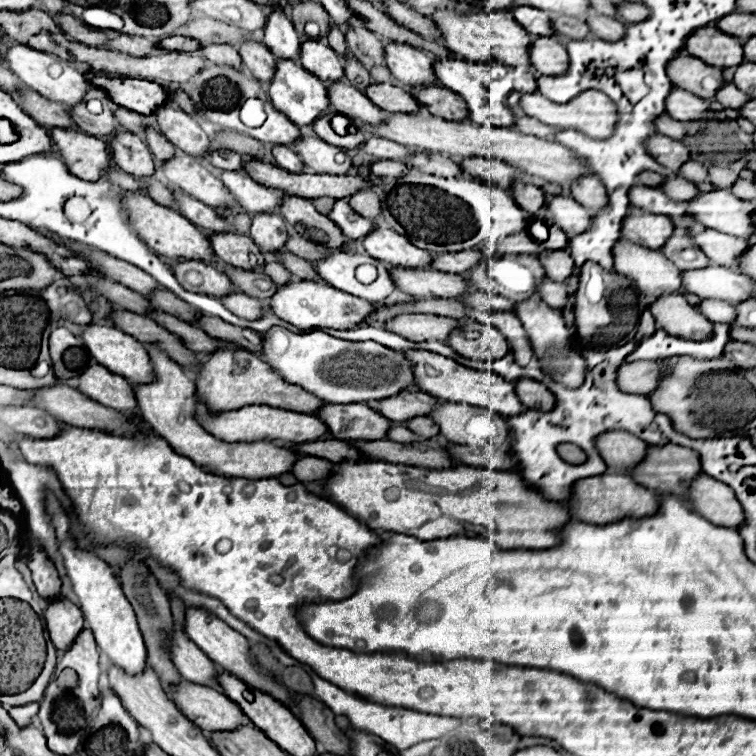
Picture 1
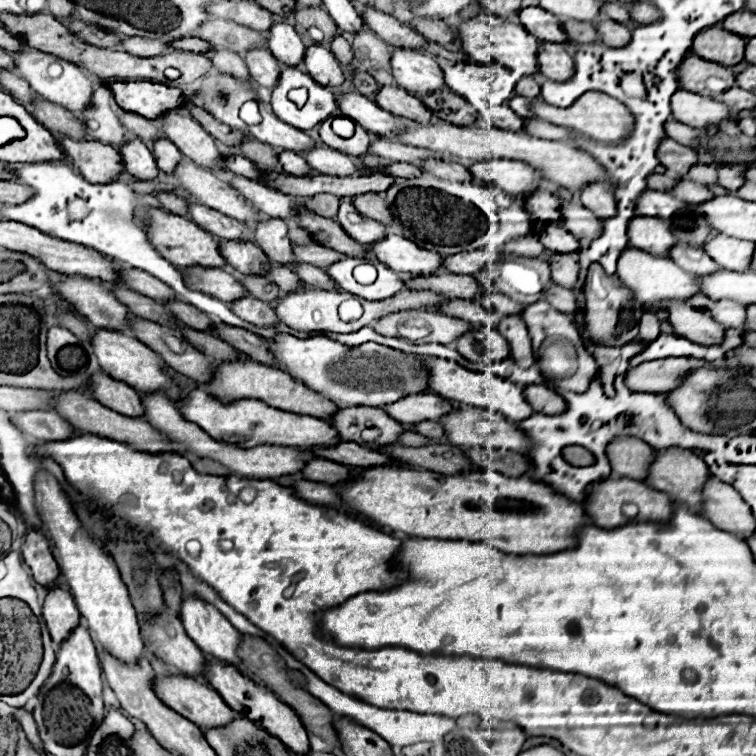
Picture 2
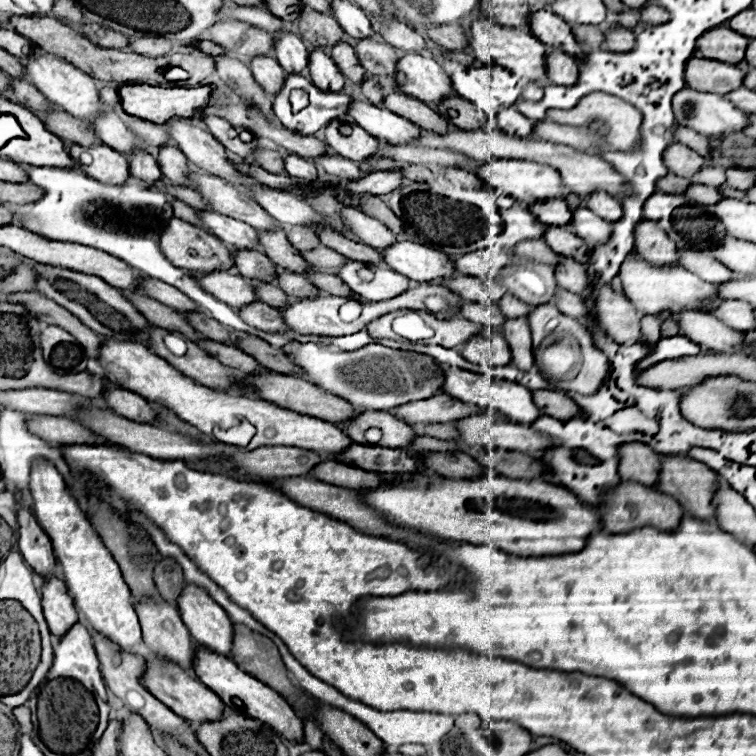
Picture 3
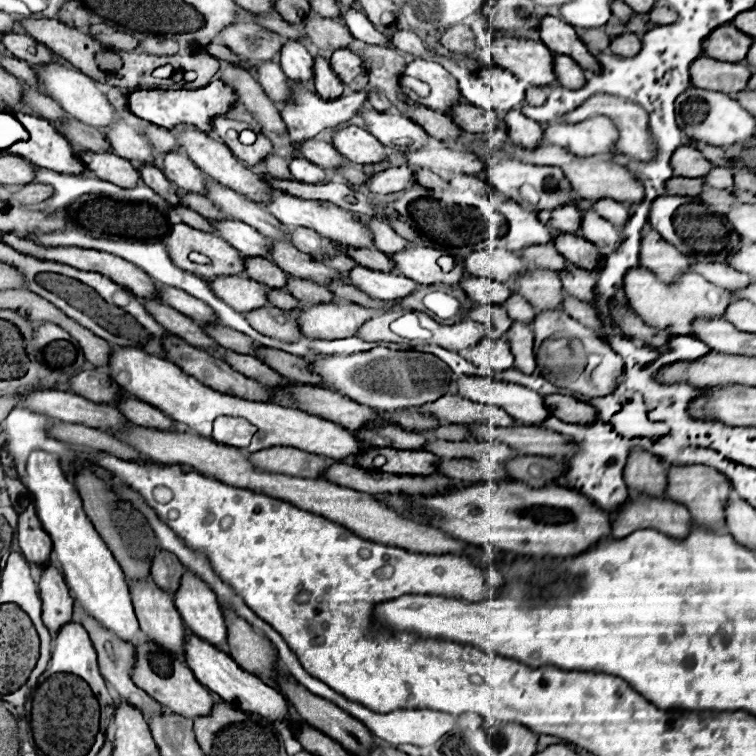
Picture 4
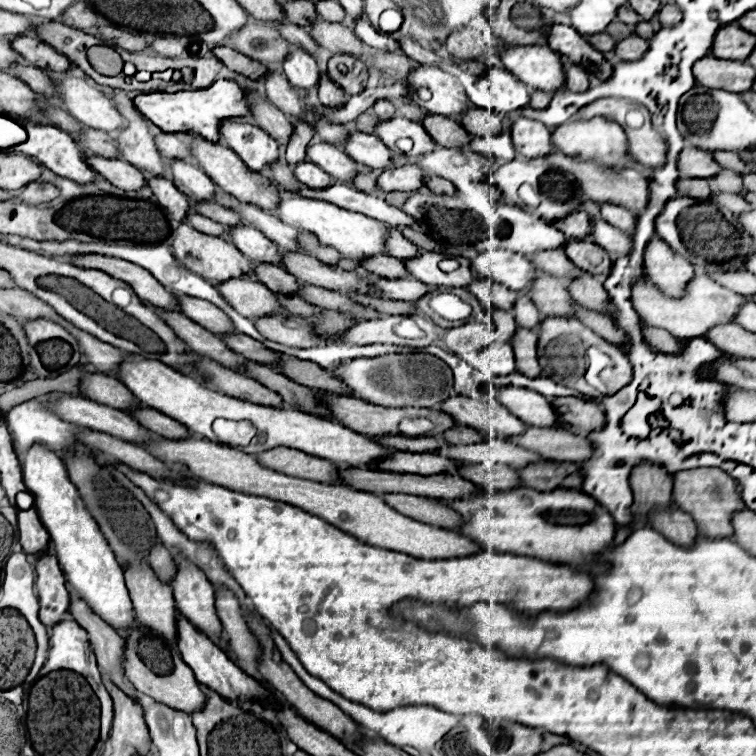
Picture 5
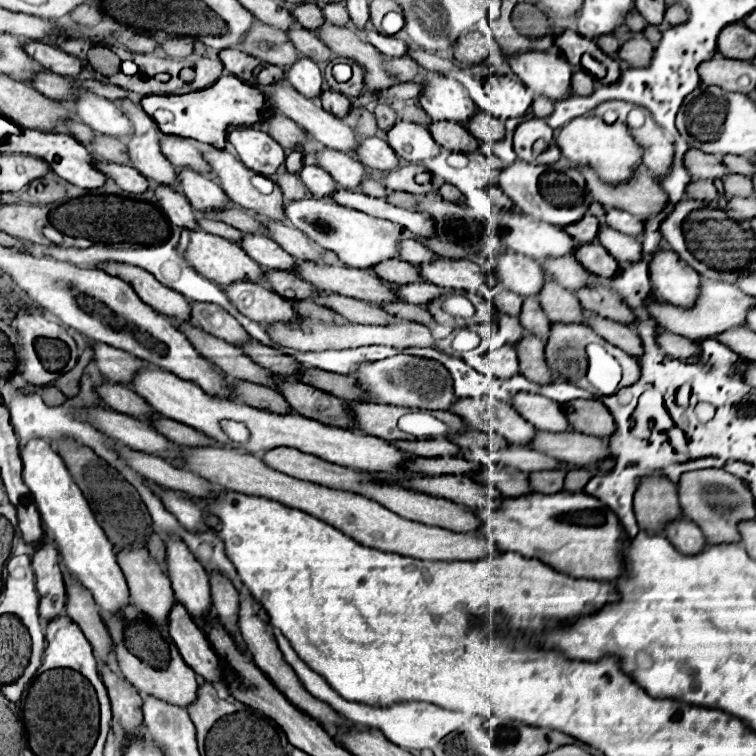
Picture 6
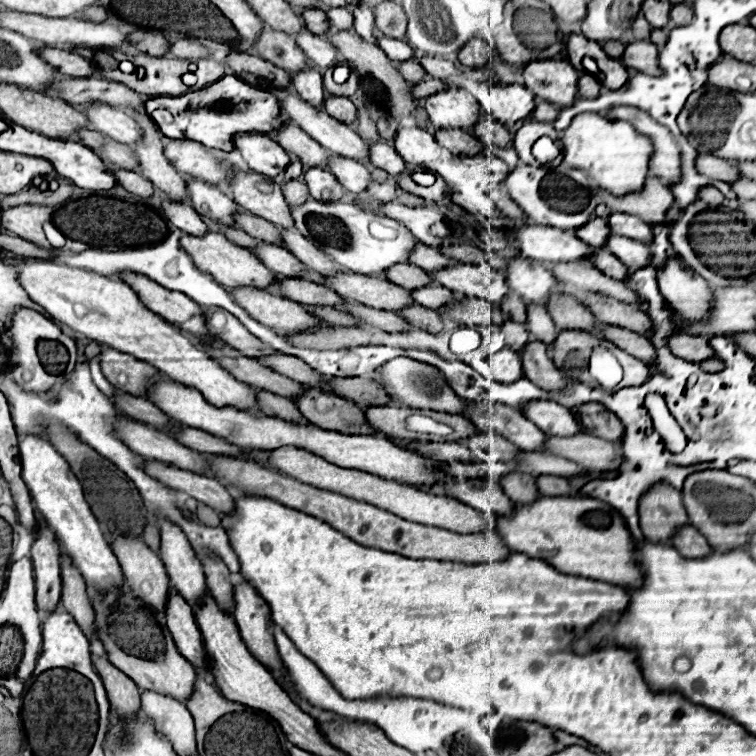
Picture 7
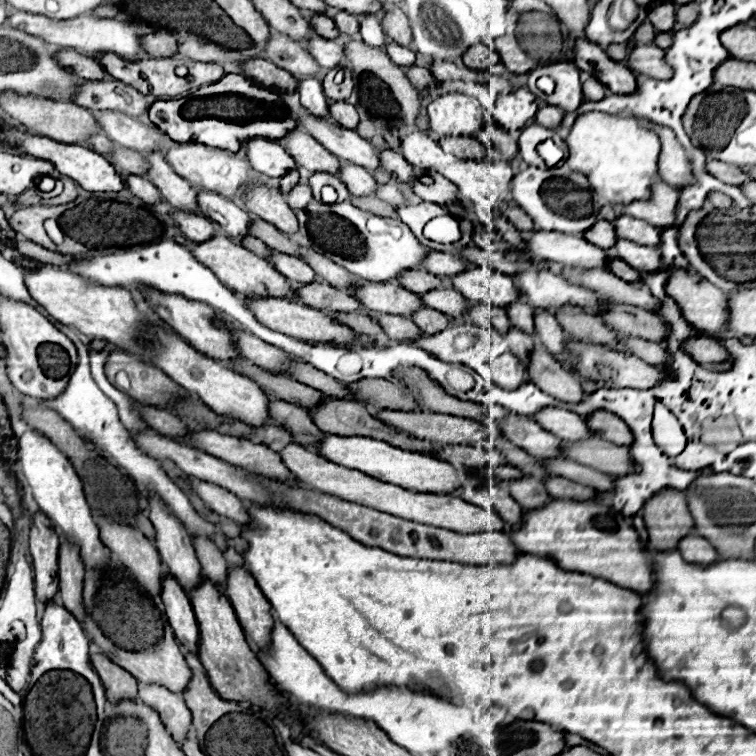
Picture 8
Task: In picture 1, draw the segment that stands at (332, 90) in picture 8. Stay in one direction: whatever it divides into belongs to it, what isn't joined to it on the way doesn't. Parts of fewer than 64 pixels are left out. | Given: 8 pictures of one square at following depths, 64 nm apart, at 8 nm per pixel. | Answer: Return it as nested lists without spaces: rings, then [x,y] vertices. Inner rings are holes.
[[[332,26],[330,32],[328,32],[328,44],[340,54],[340,56],[346,56],[346,42],[344,42],[344,34],[340,32],[338,26]]]

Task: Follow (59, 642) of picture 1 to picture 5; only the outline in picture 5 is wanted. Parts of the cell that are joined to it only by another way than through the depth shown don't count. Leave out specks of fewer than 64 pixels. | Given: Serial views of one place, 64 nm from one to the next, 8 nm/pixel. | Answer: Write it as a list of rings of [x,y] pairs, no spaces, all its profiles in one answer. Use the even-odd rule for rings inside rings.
[[[52,554],[36,560],[36,588],[40,594],[40,620],[44,626],[54,626],[64,620],[70,608],[70,596],[64,586],[64,574]]]

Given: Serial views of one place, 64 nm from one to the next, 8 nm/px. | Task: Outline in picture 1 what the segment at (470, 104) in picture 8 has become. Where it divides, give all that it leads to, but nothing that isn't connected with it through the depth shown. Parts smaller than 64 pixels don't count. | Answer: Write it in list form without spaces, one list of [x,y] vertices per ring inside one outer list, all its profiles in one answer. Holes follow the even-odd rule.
[[[388,40],[384,44],[384,60],[396,80],[404,86],[436,84],[432,60],[418,48]]]

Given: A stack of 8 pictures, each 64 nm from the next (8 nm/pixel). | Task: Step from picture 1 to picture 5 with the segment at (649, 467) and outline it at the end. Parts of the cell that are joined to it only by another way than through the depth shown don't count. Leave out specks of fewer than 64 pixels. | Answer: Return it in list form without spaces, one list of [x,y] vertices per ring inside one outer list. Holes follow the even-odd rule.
[[[720,468],[680,470],[680,472],[674,472],[672,478],[674,478],[674,488],[672,488],[674,504],[678,508],[686,510],[688,514],[692,514],[700,534],[706,534],[708,538],[732,536],[730,518],[732,518],[734,510],[740,510],[744,506],[740,492],[738,492],[738,482],[734,478],[730,478]]]

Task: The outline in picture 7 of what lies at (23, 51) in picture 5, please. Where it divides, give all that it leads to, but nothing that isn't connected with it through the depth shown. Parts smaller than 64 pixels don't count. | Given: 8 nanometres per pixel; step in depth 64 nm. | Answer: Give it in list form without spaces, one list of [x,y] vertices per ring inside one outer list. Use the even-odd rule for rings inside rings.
[[[40,48],[38,50],[38,56],[42,60],[46,60],[52,68],[56,68],[58,72],[62,74],[68,74],[68,76],[78,76],[78,78],[84,78],[84,76],[90,76],[92,72],[96,74],[96,66],[92,66],[90,60],[82,58],[80,54],[76,52],[70,52],[70,50],[60,50],[60,48]]]

